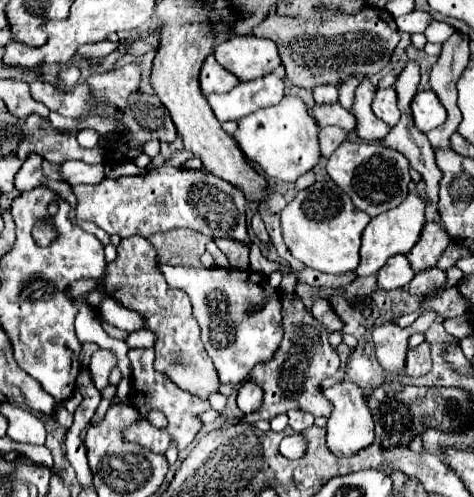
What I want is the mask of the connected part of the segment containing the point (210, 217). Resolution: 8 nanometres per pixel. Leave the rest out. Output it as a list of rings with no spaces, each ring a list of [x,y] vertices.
[[[171,165],[151,169],[147,175],[103,179],[97,185],[75,185],[77,219],[99,225],[109,235],[151,237],[173,227],[187,227],[211,237],[251,243],[245,225],[247,201],[231,183],[203,171],[185,171]]]

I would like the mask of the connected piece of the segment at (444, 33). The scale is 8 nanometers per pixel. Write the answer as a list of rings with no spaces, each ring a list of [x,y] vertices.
[[[433,19],[433,21],[427,25],[427,29],[425,29],[425,37],[427,37],[427,41],[431,41],[431,43],[445,43],[445,39],[449,39],[449,37],[453,35],[453,31],[455,31],[455,29],[453,29],[449,23]]]

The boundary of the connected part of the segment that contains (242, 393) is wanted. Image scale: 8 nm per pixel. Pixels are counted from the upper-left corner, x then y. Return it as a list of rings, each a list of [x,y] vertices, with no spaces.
[[[247,381],[241,385],[241,389],[237,393],[237,407],[243,413],[257,411],[261,407],[261,401],[263,401],[263,391],[259,385],[255,385],[253,381]]]

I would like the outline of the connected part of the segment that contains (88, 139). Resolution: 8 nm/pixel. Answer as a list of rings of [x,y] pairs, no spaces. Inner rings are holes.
[[[83,129],[77,133],[77,141],[81,147],[95,147],[97,139],[99,139],[99,133],[93,129]]]

